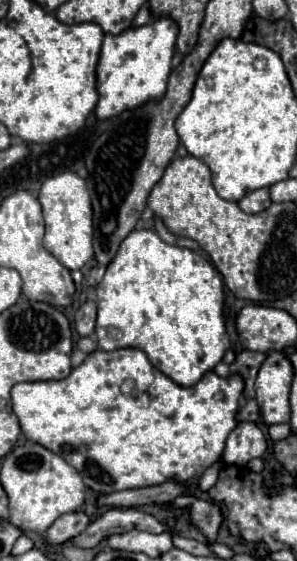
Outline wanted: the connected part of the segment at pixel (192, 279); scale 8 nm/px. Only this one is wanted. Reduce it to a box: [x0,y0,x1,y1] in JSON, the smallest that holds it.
[96,229,230,387]

